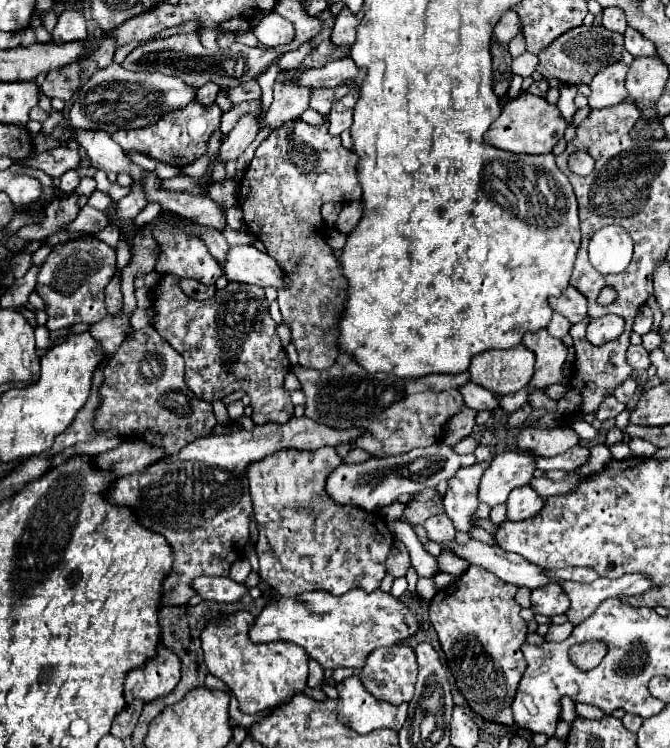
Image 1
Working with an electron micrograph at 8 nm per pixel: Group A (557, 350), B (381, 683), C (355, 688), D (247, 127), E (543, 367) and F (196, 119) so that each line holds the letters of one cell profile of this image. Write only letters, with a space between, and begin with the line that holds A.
A E
B
C
D
F

